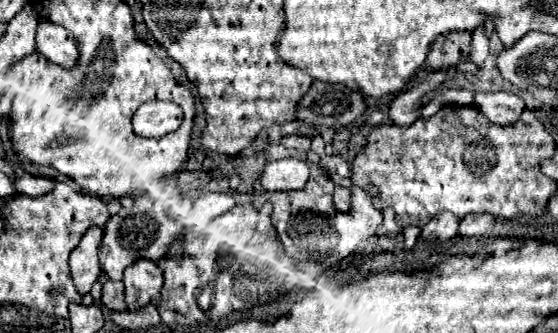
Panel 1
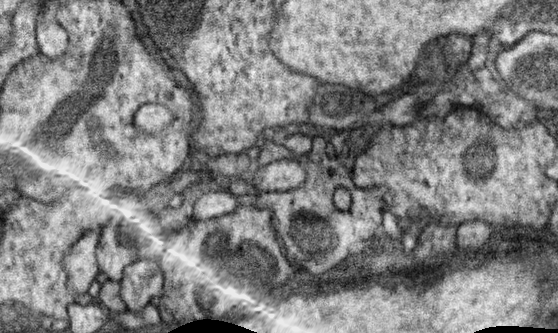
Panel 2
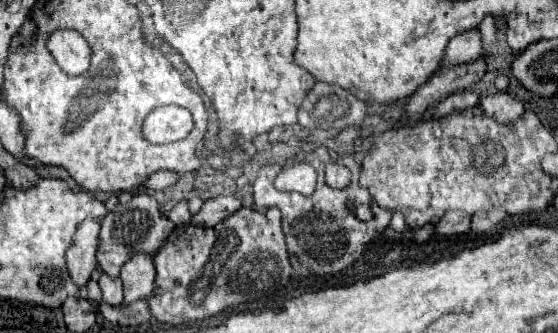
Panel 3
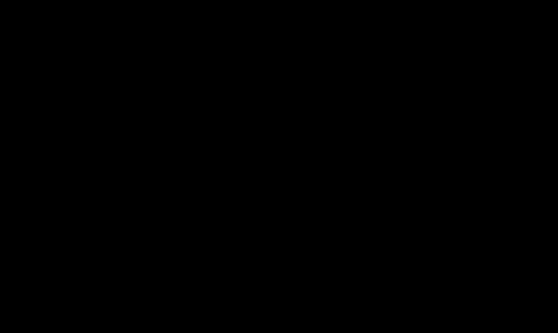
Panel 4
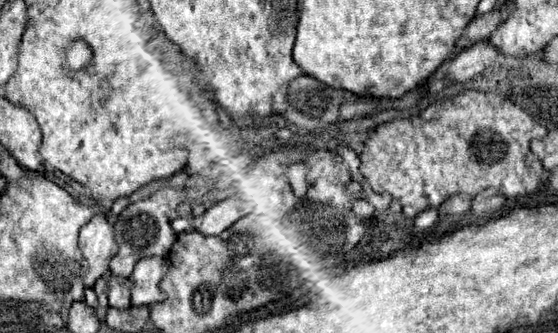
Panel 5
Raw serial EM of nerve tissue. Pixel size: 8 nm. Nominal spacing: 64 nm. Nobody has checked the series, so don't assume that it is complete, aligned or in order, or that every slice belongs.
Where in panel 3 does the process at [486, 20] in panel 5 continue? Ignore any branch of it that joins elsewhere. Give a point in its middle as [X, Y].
[464, 48]

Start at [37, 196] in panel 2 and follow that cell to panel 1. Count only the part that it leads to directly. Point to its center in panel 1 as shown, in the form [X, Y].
[29, 185]

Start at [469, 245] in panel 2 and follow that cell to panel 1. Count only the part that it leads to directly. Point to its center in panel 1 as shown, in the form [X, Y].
[476, 226]

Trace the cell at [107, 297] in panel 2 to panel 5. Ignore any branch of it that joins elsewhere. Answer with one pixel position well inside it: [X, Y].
[121, 289]

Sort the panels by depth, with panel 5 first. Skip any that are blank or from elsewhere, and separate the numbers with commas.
5, 3, 1, 2

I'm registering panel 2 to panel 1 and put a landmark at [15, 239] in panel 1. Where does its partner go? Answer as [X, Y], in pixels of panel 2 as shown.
[15, 238]

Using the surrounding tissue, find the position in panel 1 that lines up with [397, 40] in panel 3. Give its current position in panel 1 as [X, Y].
[391, 36]

